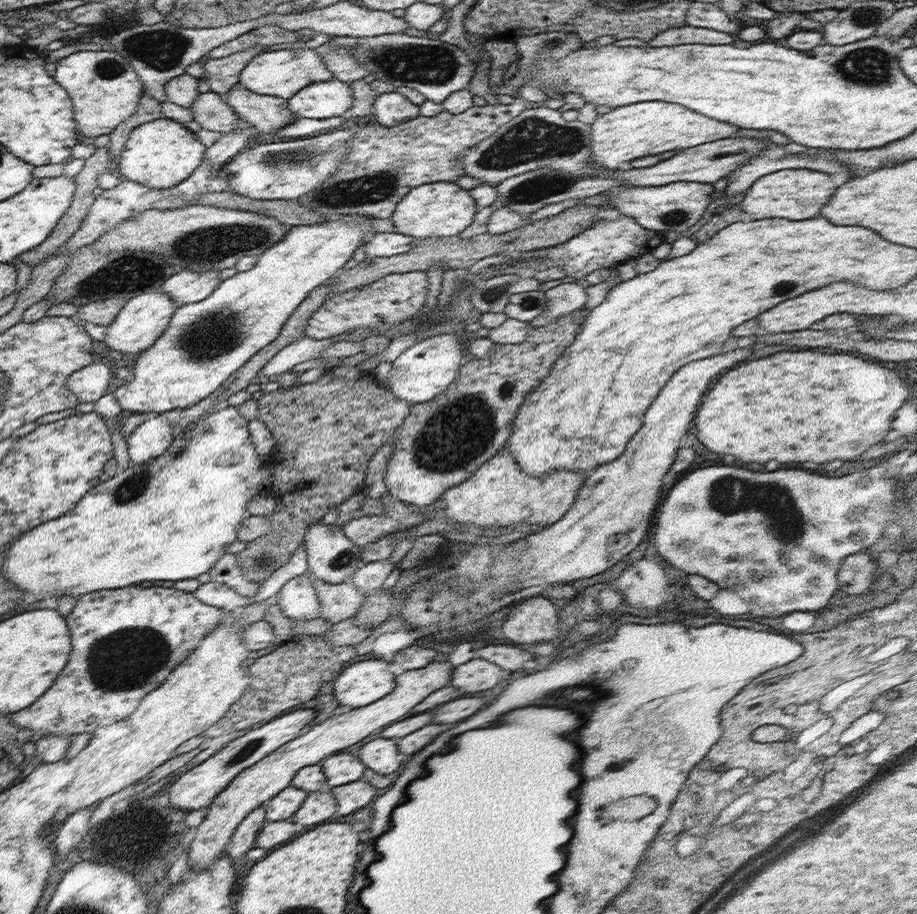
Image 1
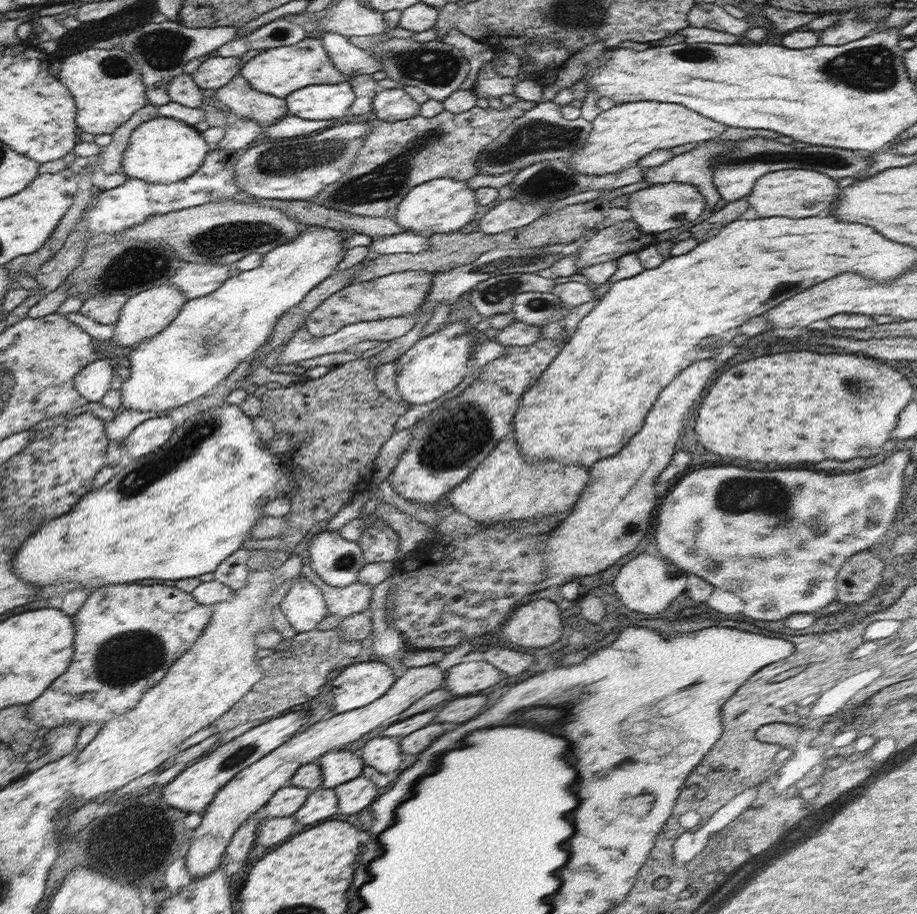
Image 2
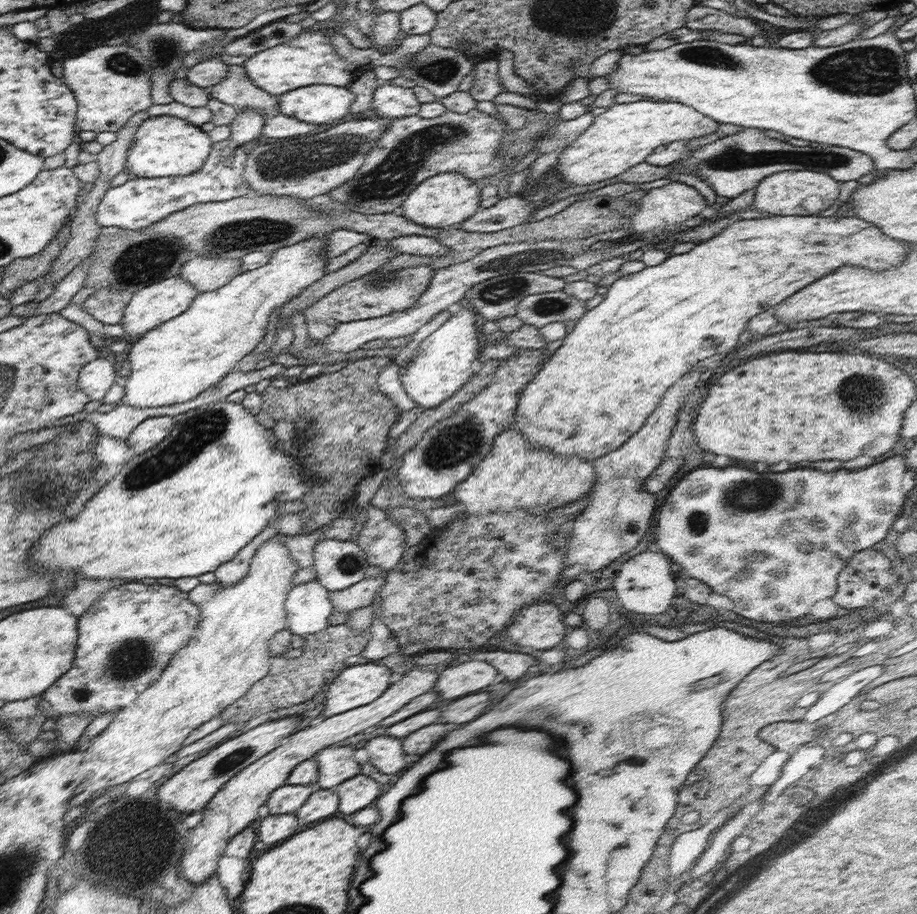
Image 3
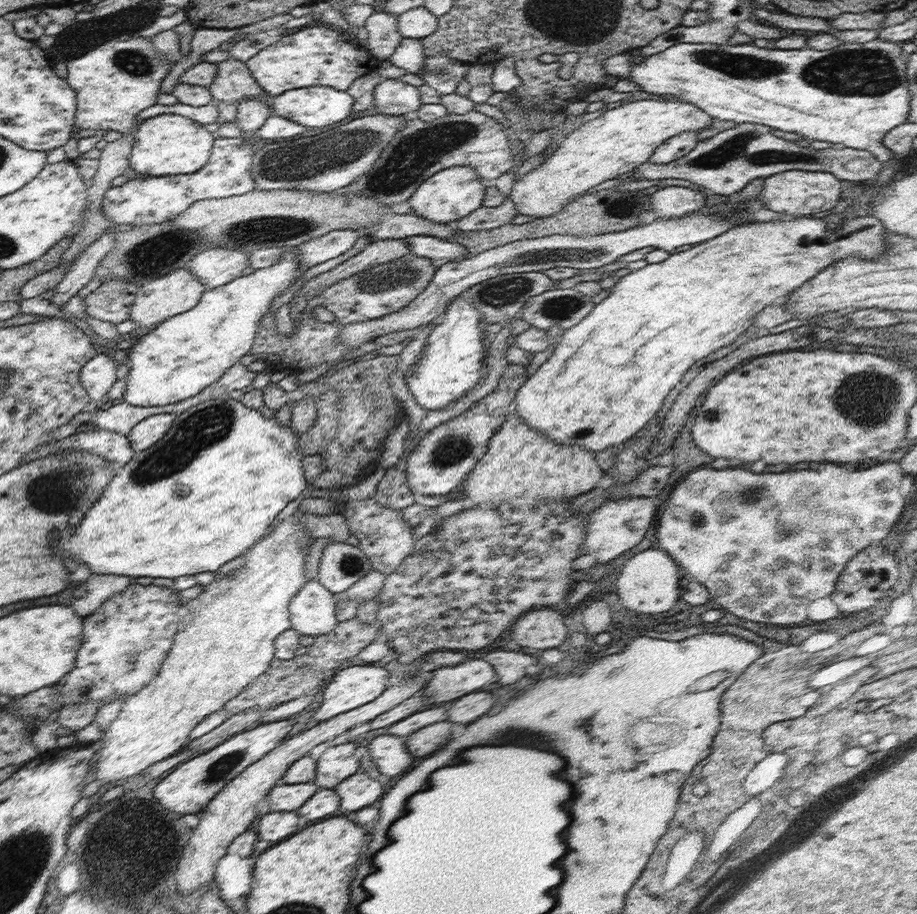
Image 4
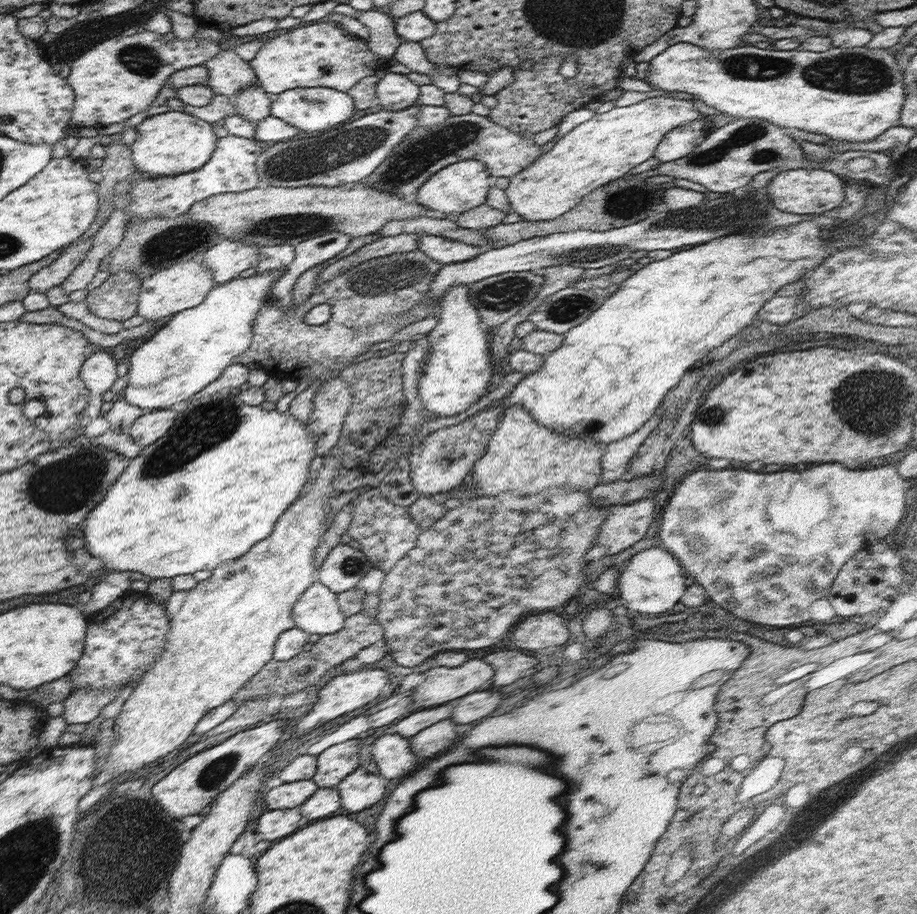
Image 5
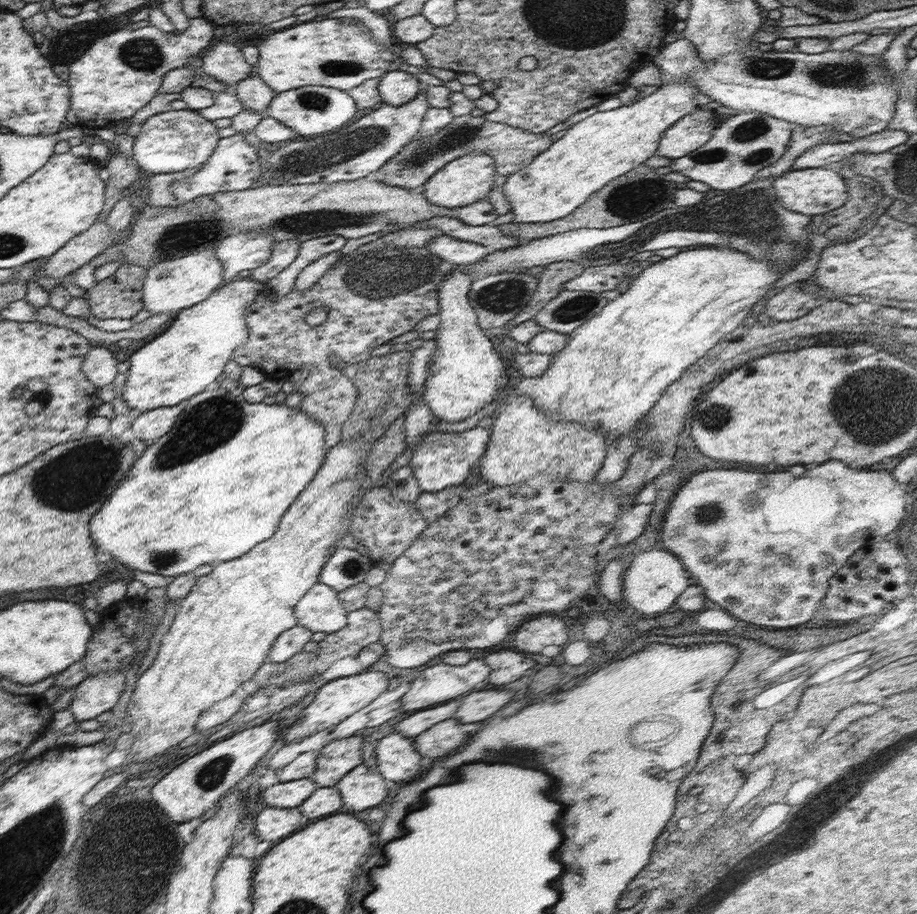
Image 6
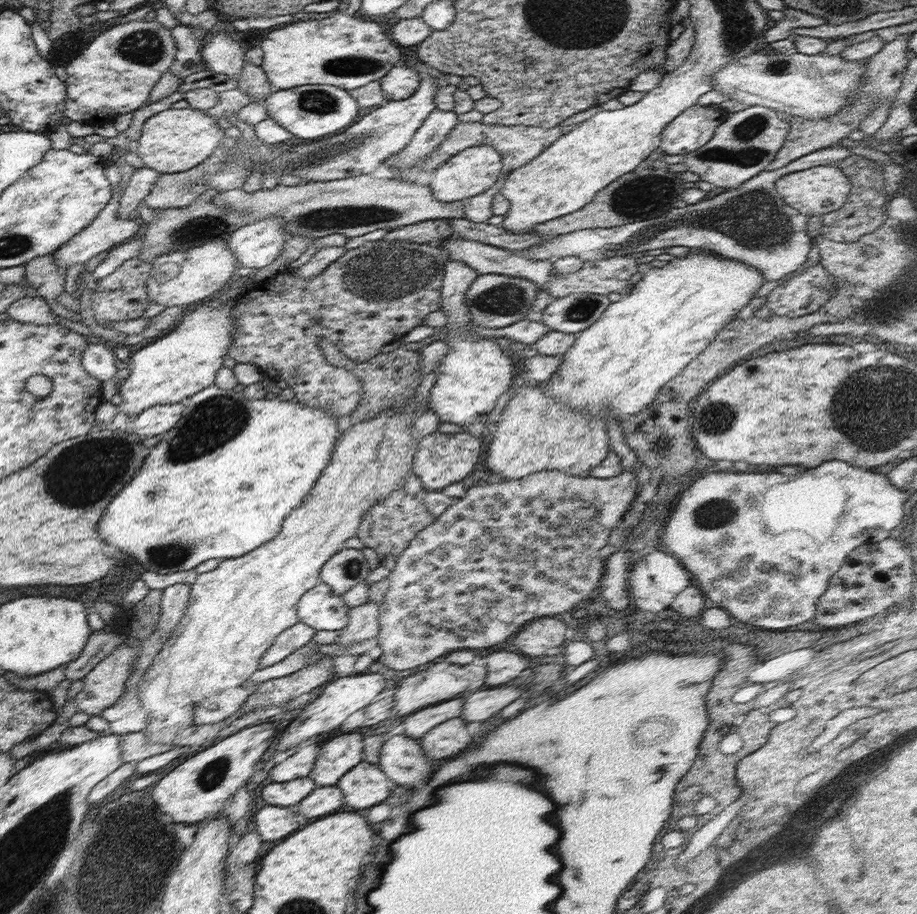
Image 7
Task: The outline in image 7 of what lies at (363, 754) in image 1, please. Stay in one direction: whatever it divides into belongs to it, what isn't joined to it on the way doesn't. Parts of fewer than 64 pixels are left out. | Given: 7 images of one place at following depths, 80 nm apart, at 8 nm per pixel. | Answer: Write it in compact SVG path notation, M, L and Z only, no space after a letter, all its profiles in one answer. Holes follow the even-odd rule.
M396 734L383 742L380 752L380 766L388 778L400 786L414 788L422 782L428 782L436 768L436 762L426 762L418 740L412 740L404 734Z

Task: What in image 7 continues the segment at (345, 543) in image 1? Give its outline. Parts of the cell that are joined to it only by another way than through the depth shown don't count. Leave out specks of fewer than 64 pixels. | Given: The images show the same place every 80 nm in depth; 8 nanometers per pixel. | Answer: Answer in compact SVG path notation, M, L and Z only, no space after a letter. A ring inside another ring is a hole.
M343 547L326 561L319 578L330 586L334 594L342 597L355 584L365 582L370 571L361 550Z

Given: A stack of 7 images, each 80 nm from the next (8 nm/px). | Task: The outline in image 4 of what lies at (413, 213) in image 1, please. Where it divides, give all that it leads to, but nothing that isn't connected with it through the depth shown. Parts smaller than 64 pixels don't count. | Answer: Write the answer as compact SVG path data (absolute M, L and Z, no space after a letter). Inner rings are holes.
M452 166L438 171L427 178L409 198L408 211L413 211L432 222L450 222L468 216L482 205L486 183L475 173L471 166Z

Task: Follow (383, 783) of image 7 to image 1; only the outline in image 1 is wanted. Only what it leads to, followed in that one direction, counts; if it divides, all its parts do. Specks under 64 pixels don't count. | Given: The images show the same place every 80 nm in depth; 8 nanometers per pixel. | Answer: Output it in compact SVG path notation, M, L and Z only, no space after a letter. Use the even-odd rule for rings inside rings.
M363 776L356 782L336 786L330 790L334 792L336 799L337 809L333 814L334 818L351 817L353 812L370 804L379 793Z

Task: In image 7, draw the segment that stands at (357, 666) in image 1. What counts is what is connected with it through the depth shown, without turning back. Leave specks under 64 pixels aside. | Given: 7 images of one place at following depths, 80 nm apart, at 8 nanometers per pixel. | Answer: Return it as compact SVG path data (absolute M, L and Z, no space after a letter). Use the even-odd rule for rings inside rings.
M362 672L334 679L325 685L317 699L299 709L299 715L294 717L294 720L286 728L286 732L282 734L275 753L294 748L303 741L315 740L322 732L330 732L330 730L338 728L347 716L372 704L374 696L378 696L383 690L385 690L385 680L379 673Z

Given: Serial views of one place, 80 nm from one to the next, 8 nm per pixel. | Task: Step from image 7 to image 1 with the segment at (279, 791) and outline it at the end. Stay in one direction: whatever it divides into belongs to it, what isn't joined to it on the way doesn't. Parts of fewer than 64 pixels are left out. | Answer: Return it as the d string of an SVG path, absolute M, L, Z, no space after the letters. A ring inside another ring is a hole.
M291 784L273 796L267 803L266 823L291 819L293 814L302 806L308 792L300 790Z

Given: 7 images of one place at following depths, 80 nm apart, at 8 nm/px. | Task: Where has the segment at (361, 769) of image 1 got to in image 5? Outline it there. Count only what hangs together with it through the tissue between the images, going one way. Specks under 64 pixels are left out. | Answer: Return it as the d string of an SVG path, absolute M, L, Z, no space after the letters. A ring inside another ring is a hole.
M360 739L348 740L326 748L317 756L317 771L313 776L318 787L332 788L352 774L360 764Z

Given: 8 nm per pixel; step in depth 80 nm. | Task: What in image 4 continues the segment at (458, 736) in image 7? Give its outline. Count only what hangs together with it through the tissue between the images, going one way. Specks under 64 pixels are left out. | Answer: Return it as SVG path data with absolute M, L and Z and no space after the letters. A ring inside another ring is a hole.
M438 722L434 726L426 726L418 732L406 737L406 746L412 756L430 756L432 752L440 750L450 740L450 722Z

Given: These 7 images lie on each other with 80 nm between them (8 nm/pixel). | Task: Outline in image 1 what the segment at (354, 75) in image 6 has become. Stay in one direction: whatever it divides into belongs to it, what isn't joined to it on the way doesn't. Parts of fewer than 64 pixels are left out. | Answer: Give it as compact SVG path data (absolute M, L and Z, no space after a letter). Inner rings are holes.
M310 48L299 50L276 50L259 53L240 73L239 83L256 94L266 94L288 100L310 83L324 82L333 78L326 68L324 58Z

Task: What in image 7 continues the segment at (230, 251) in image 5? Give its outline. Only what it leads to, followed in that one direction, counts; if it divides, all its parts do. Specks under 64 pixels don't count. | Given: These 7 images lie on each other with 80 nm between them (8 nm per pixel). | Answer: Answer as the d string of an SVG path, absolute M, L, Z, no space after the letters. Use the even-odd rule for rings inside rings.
M281 218L258 220L237 228L227 239L238 268L257 270L269 266L280 256L282 245L291 237L283 230Z

